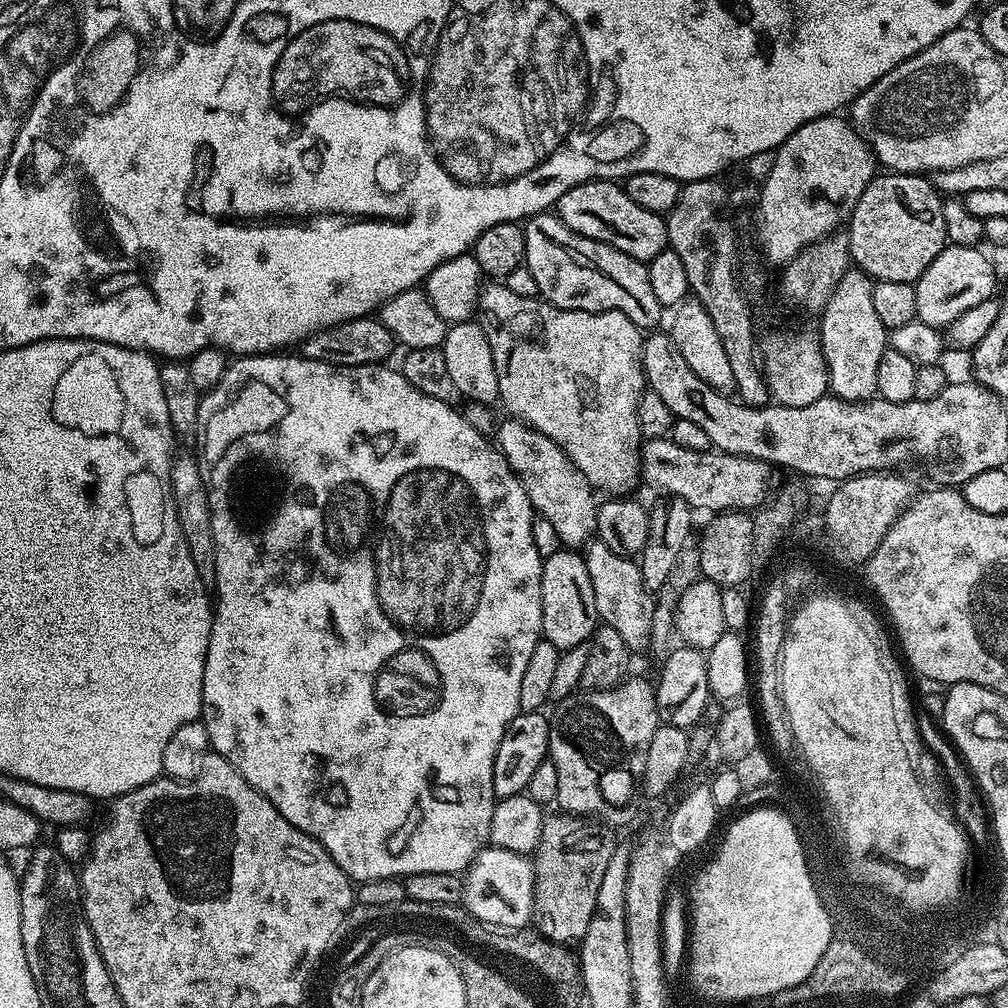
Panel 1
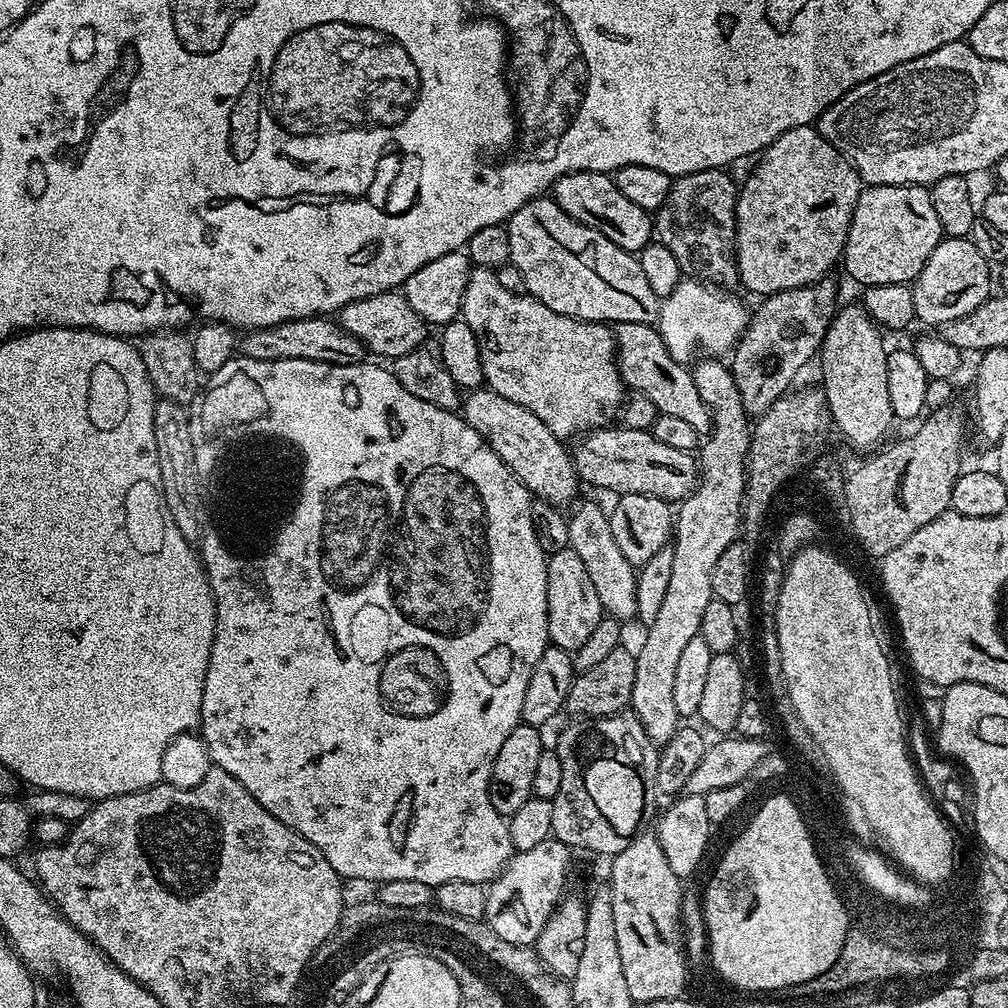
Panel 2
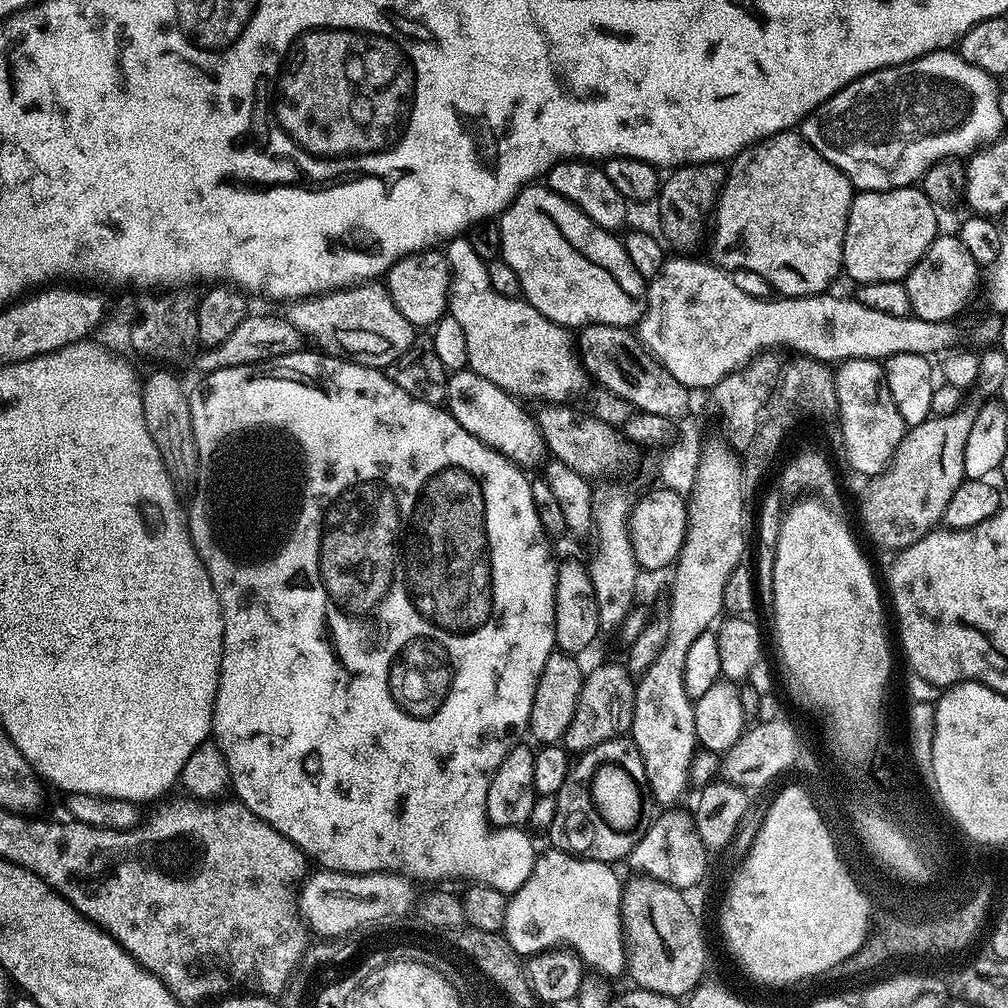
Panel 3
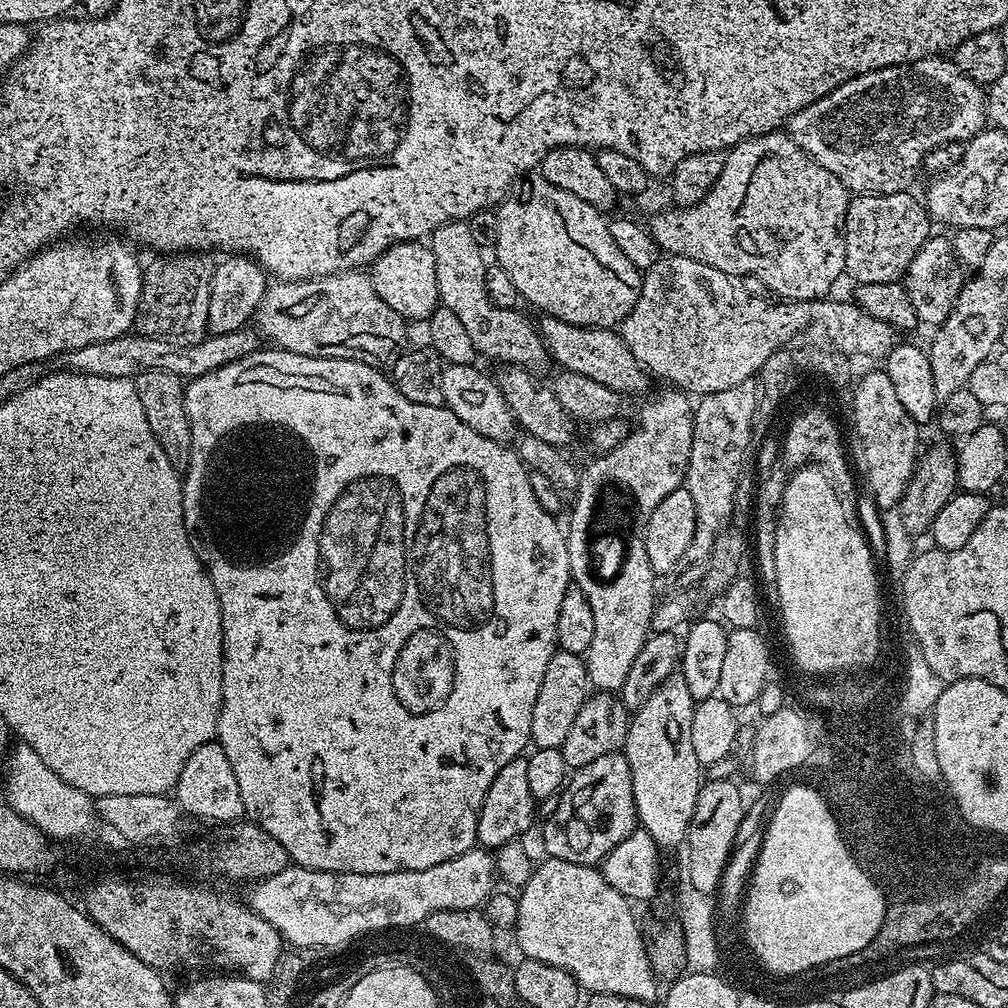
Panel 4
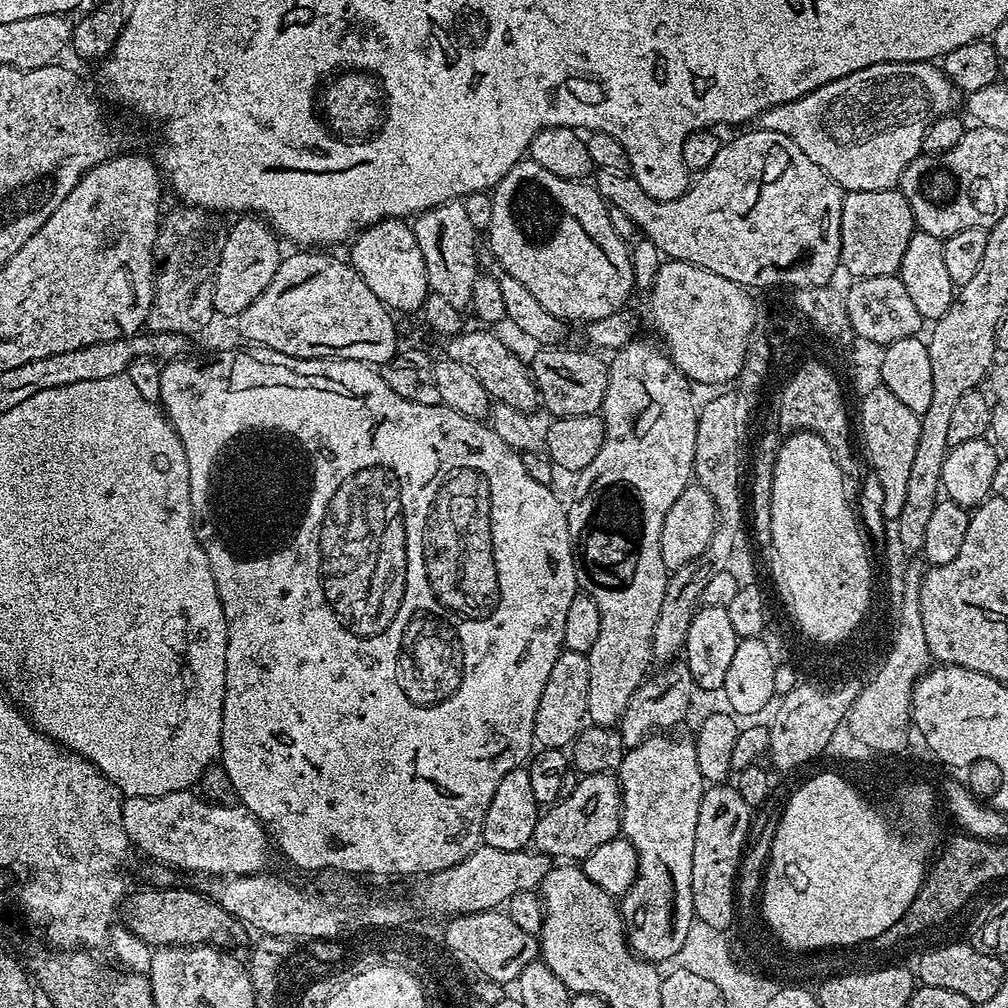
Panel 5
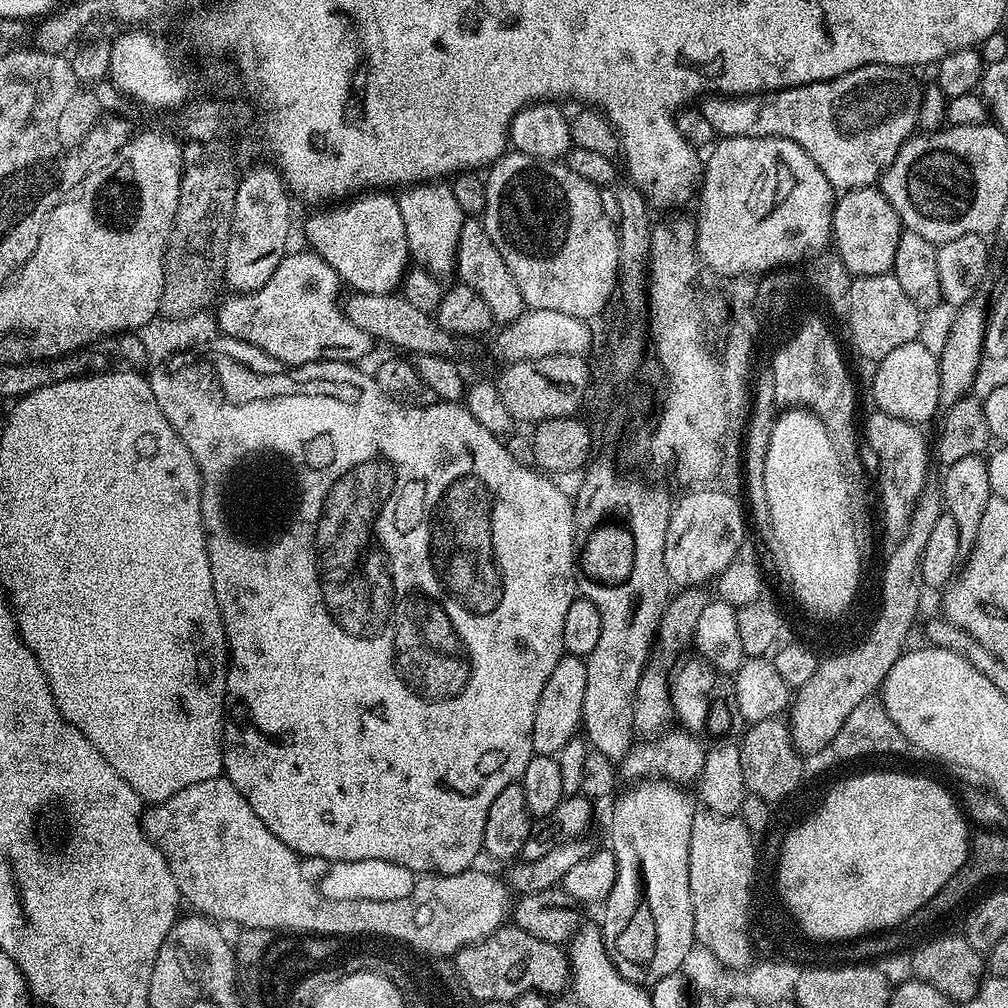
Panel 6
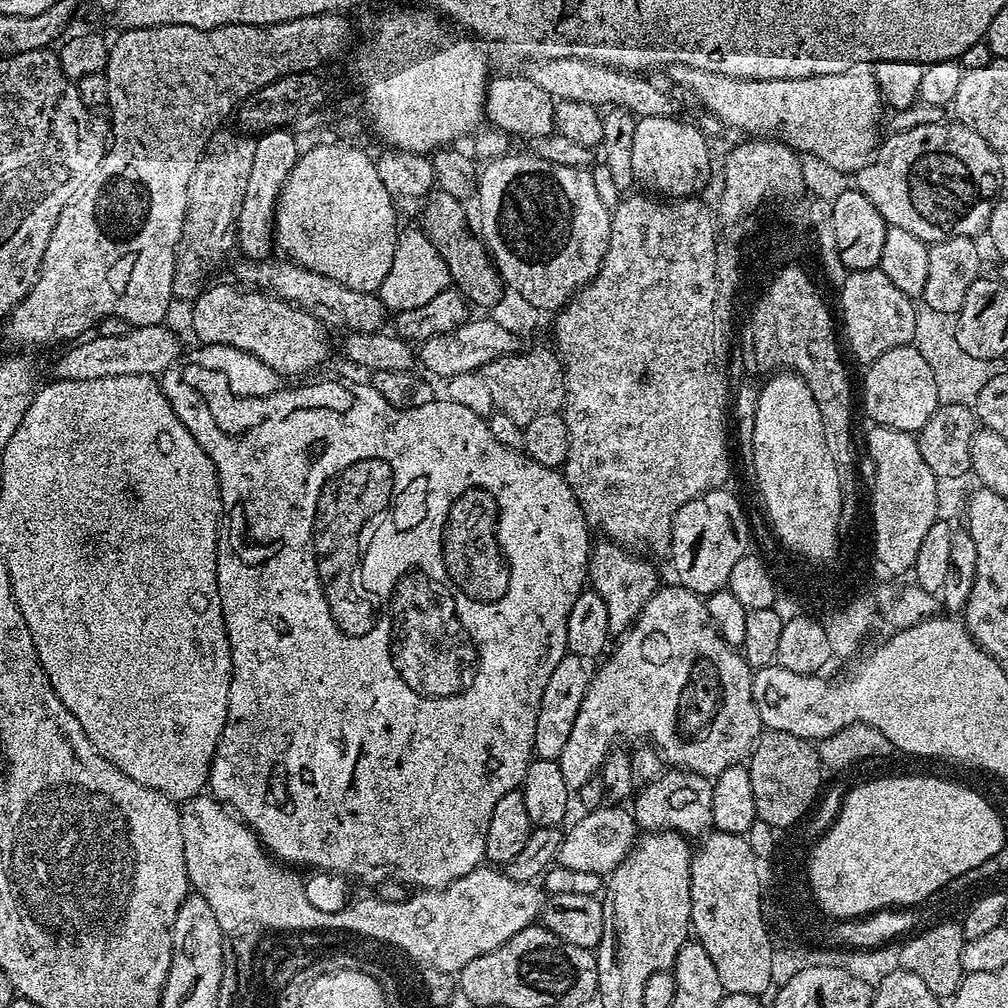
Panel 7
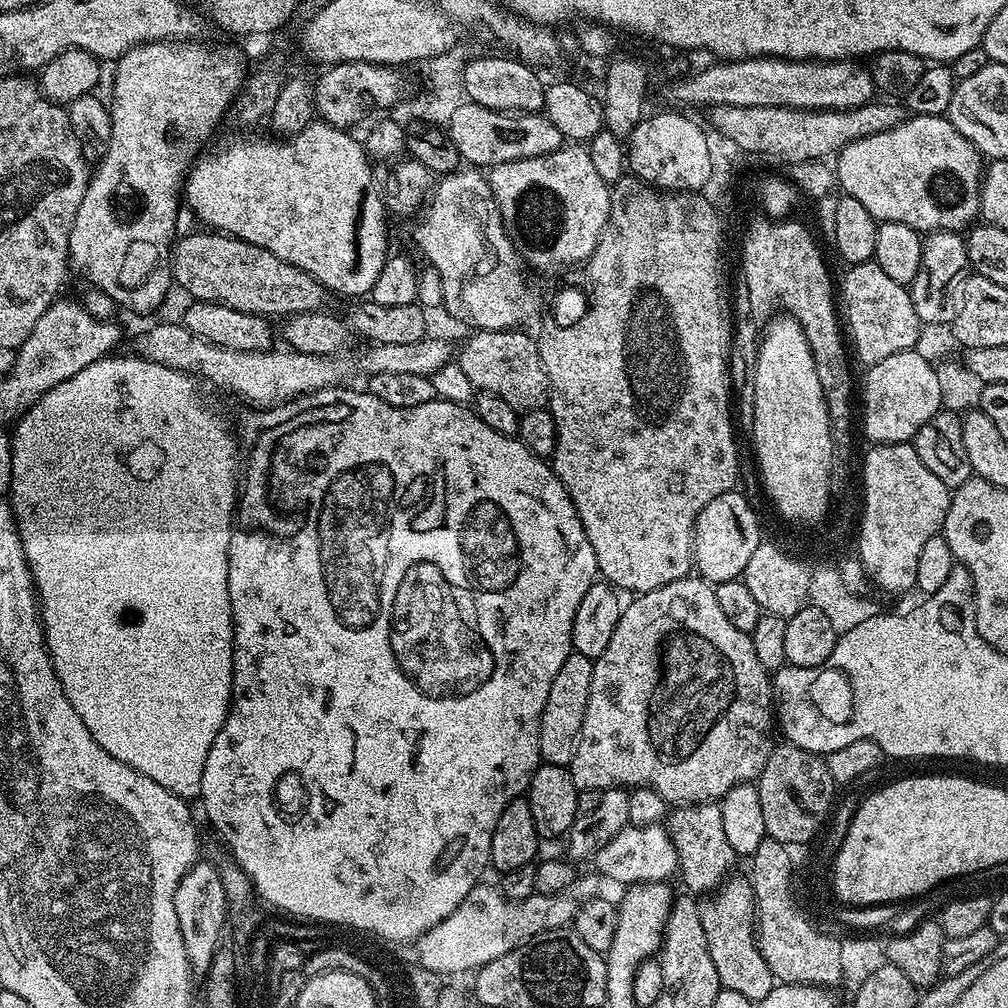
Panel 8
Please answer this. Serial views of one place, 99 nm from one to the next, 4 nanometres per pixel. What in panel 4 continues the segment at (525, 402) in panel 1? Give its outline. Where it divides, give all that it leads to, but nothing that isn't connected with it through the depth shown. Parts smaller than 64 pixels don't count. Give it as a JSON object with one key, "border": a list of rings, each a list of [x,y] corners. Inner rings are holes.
{"border":[[[449,222],[437,228],[430,236],[430,247],[434,254],[436,281],[440,291],[440,304],[454,310],[470,334],[477,353],[481,357],[501,360],[504,366],[528,366],[546,360],[546,347],[537,325],[532,324],[516,308],[503,308],[488,296],[486,263],[481,249],[472,240],[470,226],[466,222]],[[432,240],[432,241],[431,241]]]}

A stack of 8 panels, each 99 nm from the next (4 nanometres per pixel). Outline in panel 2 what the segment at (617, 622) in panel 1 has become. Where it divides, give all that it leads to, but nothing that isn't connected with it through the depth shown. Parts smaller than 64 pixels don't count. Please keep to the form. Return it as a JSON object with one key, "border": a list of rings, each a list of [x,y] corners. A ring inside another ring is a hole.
{"border":[[[579,499],[573,503],[568,517],[568,545],[585,563],[590,582],[598,593],[601,609],[621,622],[630,621],[637,610],[635,567],[626,561],[611,533],[608,512],[592,500]]]}

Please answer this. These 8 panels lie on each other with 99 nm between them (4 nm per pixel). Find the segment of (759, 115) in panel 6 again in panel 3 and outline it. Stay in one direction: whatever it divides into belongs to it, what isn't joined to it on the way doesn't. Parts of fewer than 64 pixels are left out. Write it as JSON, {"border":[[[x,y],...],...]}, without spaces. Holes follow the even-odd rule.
{"border":[[[959,51],[931,52],[917,60],[908,60],[904,64],[894,65],[893,68],[884,68],[881,72],[871,72],[860,80],[850,82],[841,92],[835,92],[826,102],[822,102],[822,106],[818,106],[809,116],[804,117],[802,135],[810,142],[810,146],[814,146],[814,150],[818,150],[818,154],[822,154],[822,158],[826,158],[826,162],[842,170],[842,174],[846,174],[853,189],[862,192],[889,192],[895,188],[910,188],[917,182],[923,181],[926,170],[937,164],[939,160],[971,157],[977,150],[1000,139],[1005,131],[1004,123],[1006,123],[1000,103],[1001,89],[997,77],[992,76],[986,70],[978,70],[978,66],[970,66],[970,62],[966,62],[966,58],[962,58]]]}

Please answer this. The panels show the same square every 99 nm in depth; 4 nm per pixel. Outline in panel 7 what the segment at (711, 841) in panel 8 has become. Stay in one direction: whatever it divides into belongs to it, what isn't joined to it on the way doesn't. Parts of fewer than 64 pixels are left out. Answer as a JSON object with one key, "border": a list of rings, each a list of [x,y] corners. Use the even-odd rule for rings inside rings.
{"border":[[[685,768],[666,770],[659,780],[652,780],[635,793],[634,815],[637,825],[644,830],[679,832],[685,838],[703,837],[712,828],[713,781]]]}

